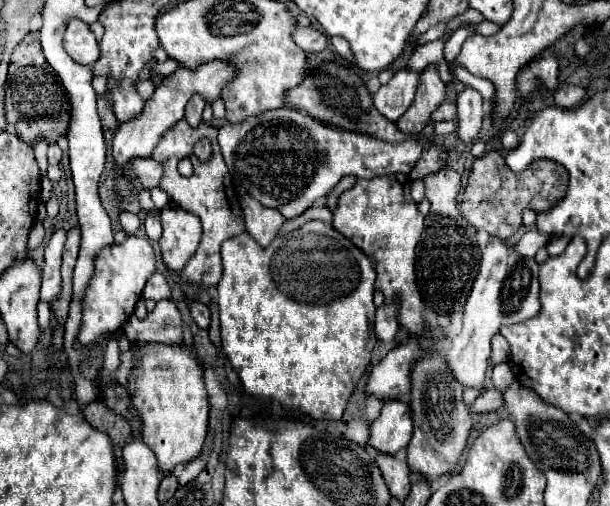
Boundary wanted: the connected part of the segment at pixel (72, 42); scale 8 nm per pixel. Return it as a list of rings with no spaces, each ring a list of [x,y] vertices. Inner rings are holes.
[[[71,20],[67,24],[63,36],[63,48],[79,64],[95,64],[95,60],[99,58],[97,40],[89,30],[89,26],[81,20]]]

